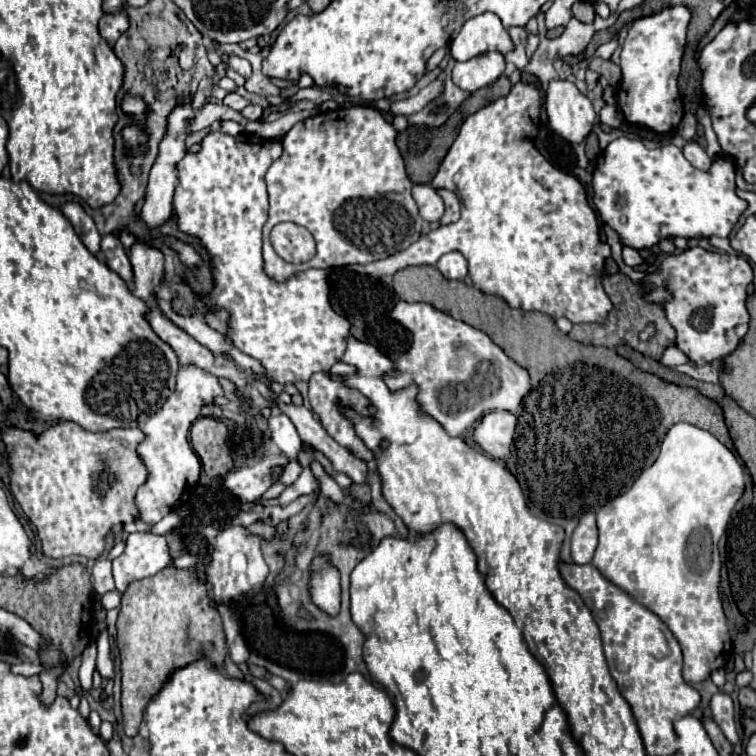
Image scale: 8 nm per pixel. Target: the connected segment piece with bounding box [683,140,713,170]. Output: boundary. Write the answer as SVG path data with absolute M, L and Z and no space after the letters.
M691 140L691 142L687 142L687 144L683 146L683 156L685 156L695 168L699 168L699 170L709 168L711 162L713 162L713 160L707 156L707 152L705 152L695 140Z

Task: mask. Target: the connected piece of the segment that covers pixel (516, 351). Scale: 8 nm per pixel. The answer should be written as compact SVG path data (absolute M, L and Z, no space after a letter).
M409 266L409 268L403 268L399 270L395 276L393 276L393 290L395 294L401 298L401 300L407 300L407 302L427 302L427 304L433 304L437 310L443 310L443 312L449 312L455 320L461 320L469 326L475 326L479 330L483 330L497 346L503 348L503 352L513 358L519 366L527 368L529 374L531 374L531 392L525 396L523 400L523 408L519 412L519 424L517 424L517 432L515 432L515 466L517 466L518 474L523 474L527 488L529 488L529 498L525 496L531 512L539 518L579 518L581 514L585 512L591 512L591 510L599 510L599 506L607 504L609 500L613 500L615 496L623 494L631 484L633 480L649 466L653 464L653 460L657 458L655 450L659 450L659 444L663 440L663 436L667 434L667 430L675 424L675 422L689 422L693 426L699 426L703 430L709 430L711 434L715 434L729 450L733 450L733 442L729 438L729 432L725 428L725 422L723 422L723 412L721 408L705 398L699 390L695 388L685 388L685 386L677 386L677 384L671 384L671 382L665 382L661 380L659 376L655 374L649 374L649 372L643 372L639 368L635 368L627 358L621 358L615 350L609 350L609 348L603 348L603 346L585 346L581 342L575 342L571 340L567 334L563 334L557 326L555 326L555 320L543 312L523 312L523 310L515 310L515 308L509 308L507 302L495 294L483 294L481 290L477 290L475 286L467 286L465 282L461 280L447 280L441 276L441 272L435 268L435 266Z

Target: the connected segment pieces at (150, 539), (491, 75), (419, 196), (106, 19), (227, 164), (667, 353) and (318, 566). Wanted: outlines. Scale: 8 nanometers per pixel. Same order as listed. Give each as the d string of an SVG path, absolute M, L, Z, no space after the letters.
M133 532L125 542L125 550L113 560L113 578L119 592L125 592L127 584L147 576L155 576L171 562L169 544L161 534Z
M485 52L467 62L457 62L453 68L453 82L467 92L475 92L495 82L505 70L505 58L501 52Z
M415 184L413 186L413 198L419 206L419 214L427 222L441 220L443 216L443 200L439 198L437 190L431 184Z
M119 10L115 14L103 14L103 18L99 20L99 32L109 44L115 44L127 28L129 28L129 14L125 10Z
M209 132L201 142L201 150L197 154L185 154L185 158L177 164L179 184L175 190L175 216L179 232L187 236L195 236L203 242L209 252L213 264L215 286L211 292L203 296L195 296L195 290L185 280L163 280L163 284L171 290L171 308L181 316L199 316L207 310L225 308L229 312L227 336L233 344L259 360L267 372L267 378L277 384L293 384L297 380L307 382L315 372L327 372L335 362L339 362L347 348L350 323L337 314L329 303L329 274L331 270L311 268L291 276L287 282L277 284L269 280L263 272L261 258L261 228L267 222L267 184L265 172L269 166L281 156L283 148L275 140L265 140L257 134L241 132L239 136L227 136L223 132Z
M665 346L659 362L665 366L677 366L677 364L685 364L687 356L677 346Z
M315 558L311 568L311 596L313 602L327 614L339 612L339 572L327 562L327 558Z

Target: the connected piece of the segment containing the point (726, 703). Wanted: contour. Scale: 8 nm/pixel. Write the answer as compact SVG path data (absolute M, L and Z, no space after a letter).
M719 692L711 698L711 714L713 714L713 720L719 724L719 728L723 730L725 738L735 744L739 740L739 734L737 734L737 722L735 722L735 712L733 712L733 700Z

